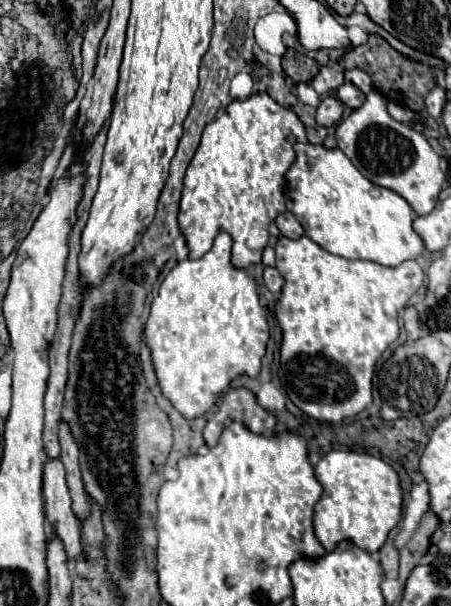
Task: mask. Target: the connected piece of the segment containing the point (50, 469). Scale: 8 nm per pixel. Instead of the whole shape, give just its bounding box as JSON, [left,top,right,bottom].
[44,458,80,560]

